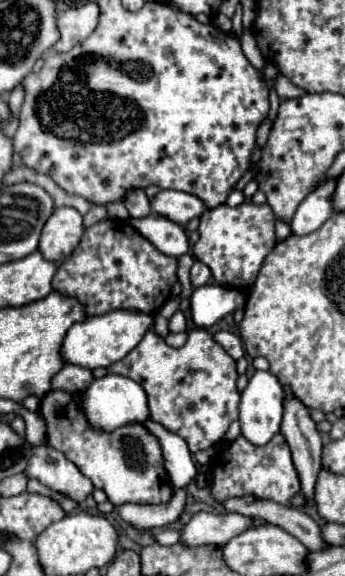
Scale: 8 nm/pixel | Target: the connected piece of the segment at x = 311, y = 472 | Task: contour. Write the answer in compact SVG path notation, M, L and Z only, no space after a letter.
M284 398L280 434L286 438L292 460L302 482L302 494L312 500L314 482L322 468L322 438L306 404L298 398Z

